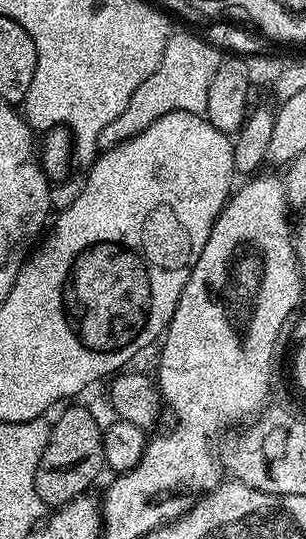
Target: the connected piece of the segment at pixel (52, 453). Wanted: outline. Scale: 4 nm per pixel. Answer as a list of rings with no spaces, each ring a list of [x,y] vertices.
[[[71,403],[66,406],[67,409],[59,418],[56,419],[55,425],[50,426],[51,434],[47,440],[45,451],[37,463],[37,475],[35,489],[47,507],[60,507],[69,504],[75,497],[86,494],[99,477],[99,472],[104,472],[103,463],[103,435],[104,430],[99,429],[99,421],[83,405]]]

